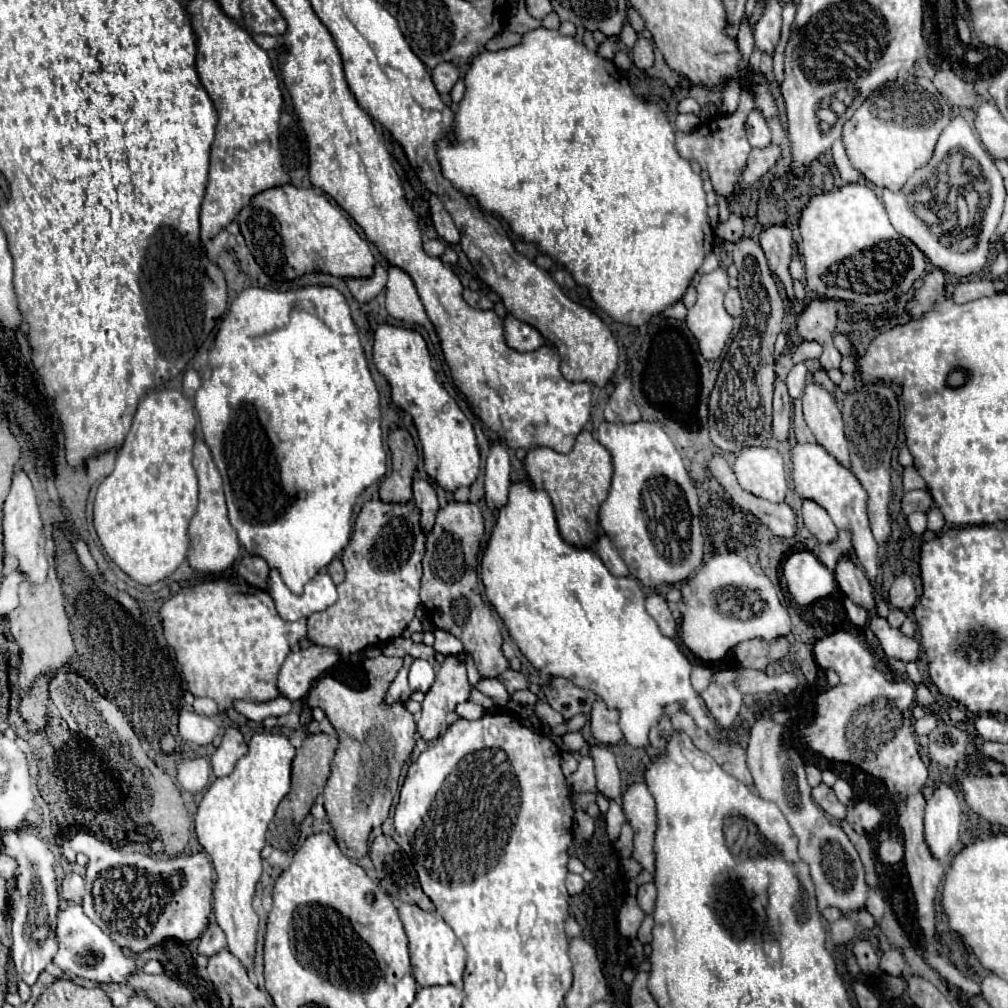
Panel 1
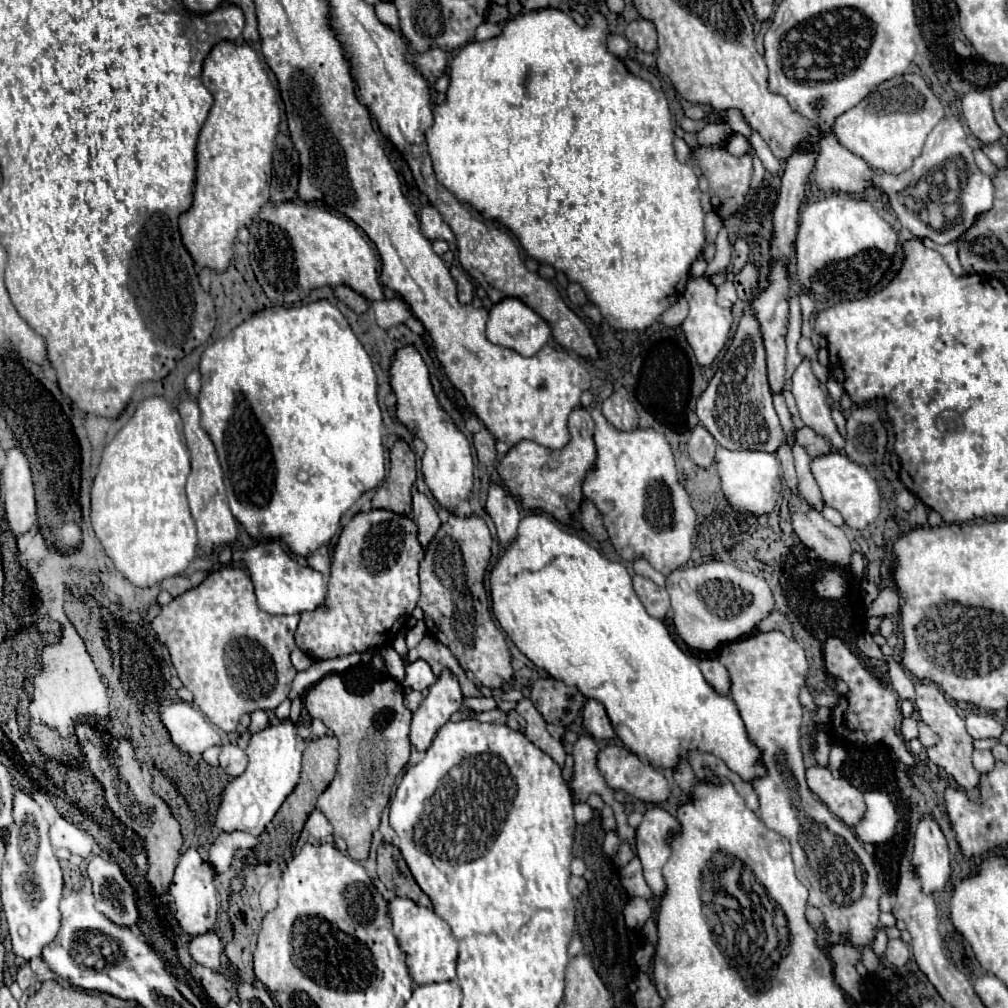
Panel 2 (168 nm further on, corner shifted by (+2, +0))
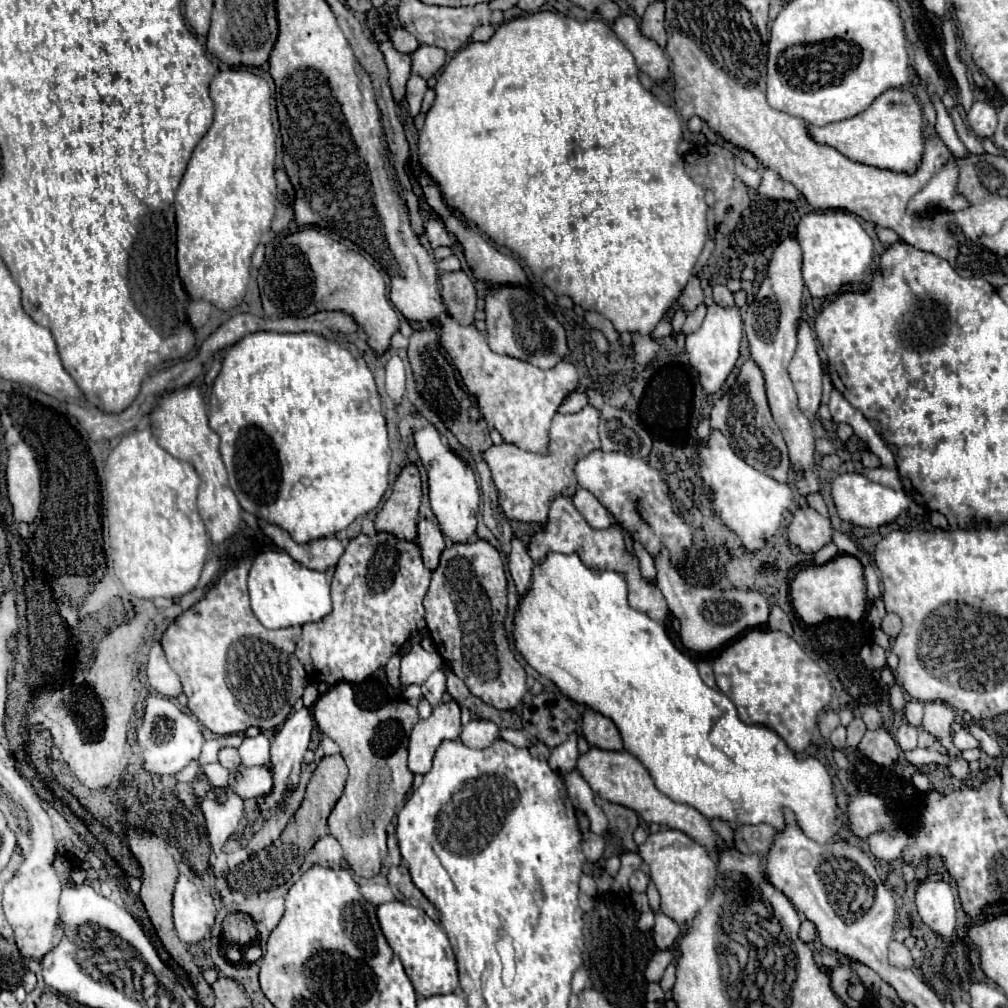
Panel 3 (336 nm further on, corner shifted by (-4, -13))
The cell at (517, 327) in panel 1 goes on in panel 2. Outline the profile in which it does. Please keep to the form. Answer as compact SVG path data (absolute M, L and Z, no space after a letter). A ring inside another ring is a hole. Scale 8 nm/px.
M503 299L489 311L487 339L523 357L535 355L549 339L549 325L519 299Z

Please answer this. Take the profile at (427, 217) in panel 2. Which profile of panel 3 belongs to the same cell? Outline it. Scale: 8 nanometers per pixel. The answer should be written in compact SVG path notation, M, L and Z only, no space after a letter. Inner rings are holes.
M429 220L425 224L425 236L429 238L431 248L437 248L437 246L453 246L453 242L449 238L449 232L445 230L443 222L439 222L439 220Z

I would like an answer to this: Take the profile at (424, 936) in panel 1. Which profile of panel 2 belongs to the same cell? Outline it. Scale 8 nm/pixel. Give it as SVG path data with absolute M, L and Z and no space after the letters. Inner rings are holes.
M395 897L393 901L389 901L389 915L393 921L393 933L399 941L401 951L407 957L409 975L417 985L453 981L457 977L455 967L457 967L459 945L451 933L451 927L435 911L419 907L411 899Z

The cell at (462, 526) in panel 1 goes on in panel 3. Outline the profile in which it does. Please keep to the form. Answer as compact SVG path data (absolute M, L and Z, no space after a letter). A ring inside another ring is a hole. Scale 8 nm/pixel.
M477 540L473 544L453 544L445 548L439 568L431 576L431 586L423 600L423 606L427 628L431 632L437 652L441 654L445 664L467 684L471 694L481 698L485 704L495 706L497 710L513 710L515 706L519 706L529 688L525 682L527 674L509 650L509 640L505 634L507 578L503 562L499 560L499 552L485 540Z

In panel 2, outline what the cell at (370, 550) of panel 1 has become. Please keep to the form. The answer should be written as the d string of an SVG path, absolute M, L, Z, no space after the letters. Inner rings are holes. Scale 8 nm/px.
M371 509L357 513L349 525L343 527L333 551L329 593L327 599L315 609L301 613L301 621L295 633L295 643L303 653L317 659L347 657L351 653L363 653L367 647L389 645L401 631L403 623L411 617L419 601L419 561L423 559L423 547L417 541L417 525L407 515L397 515L385 509Z

